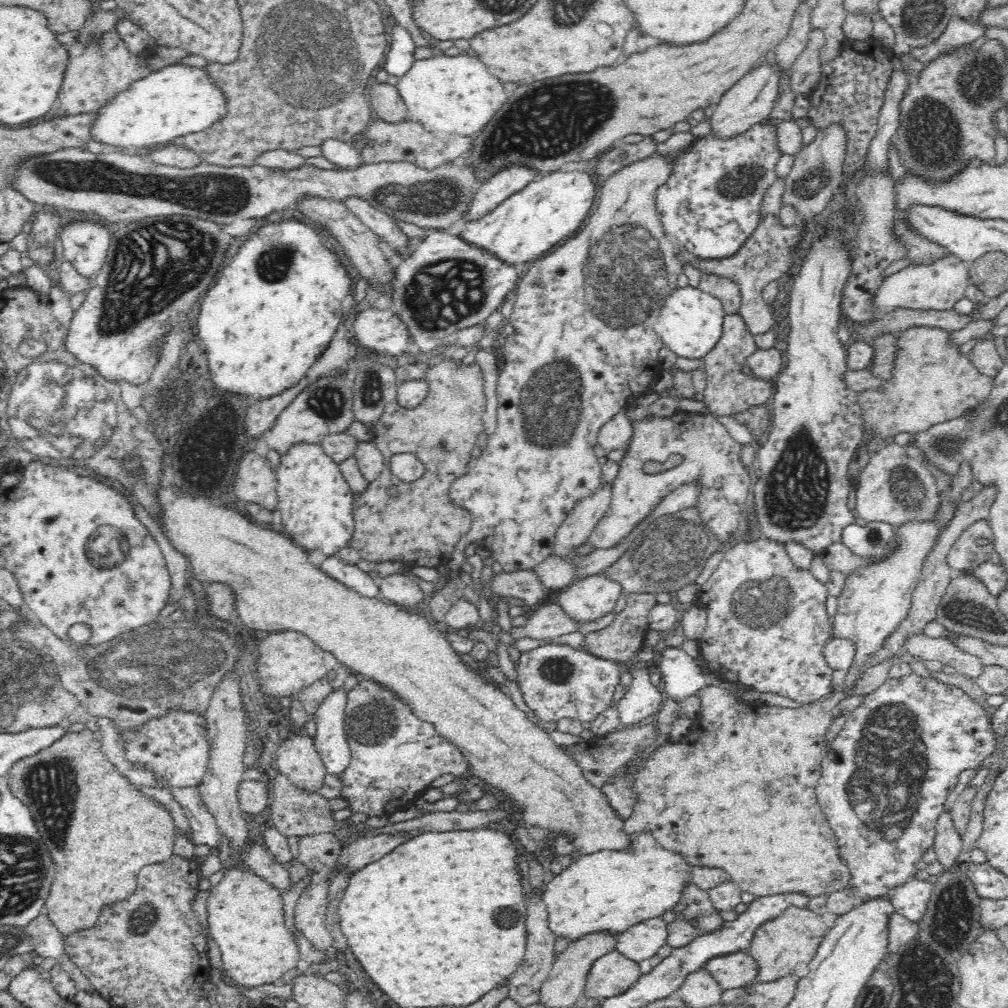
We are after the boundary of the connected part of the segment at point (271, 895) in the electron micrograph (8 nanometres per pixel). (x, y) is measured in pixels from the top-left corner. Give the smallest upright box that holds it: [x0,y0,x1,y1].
[207,867,299,989]

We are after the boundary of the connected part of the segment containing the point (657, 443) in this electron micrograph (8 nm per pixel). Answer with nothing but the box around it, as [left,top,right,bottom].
[589,410,750,548]

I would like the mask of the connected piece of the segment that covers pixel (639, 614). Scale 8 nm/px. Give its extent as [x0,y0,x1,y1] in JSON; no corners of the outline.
[584,591,657,662]

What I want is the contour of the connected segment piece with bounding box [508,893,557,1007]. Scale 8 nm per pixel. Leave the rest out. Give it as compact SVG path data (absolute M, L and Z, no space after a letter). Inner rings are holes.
M532 893L528 898L530 900L528 900L528 916L526 916L526 926L528 926L526 952L518 968L508 978L509 998L522 1007L540 1002L542 984L548 978L554 961L557 960L554 949L556 936L550 929L547 908L538 893Z

